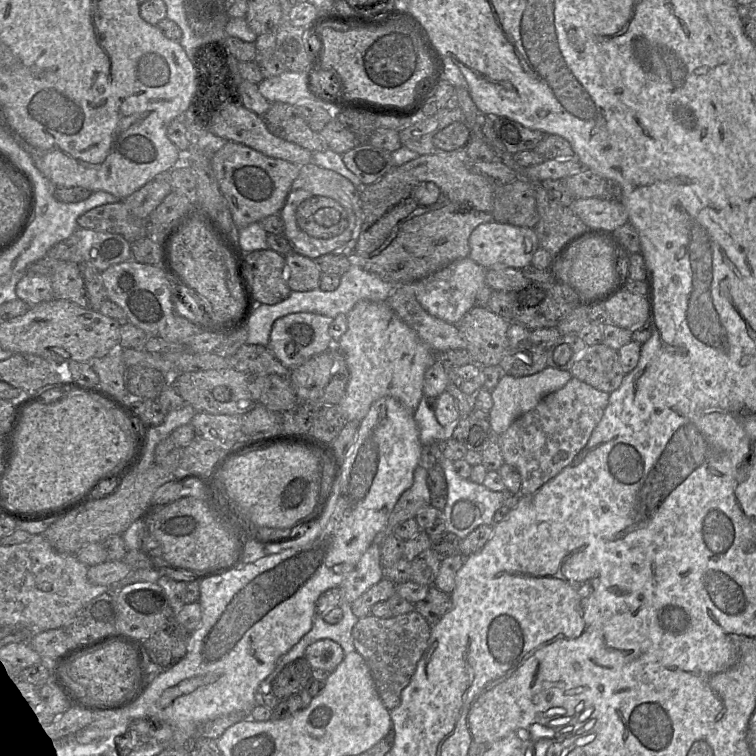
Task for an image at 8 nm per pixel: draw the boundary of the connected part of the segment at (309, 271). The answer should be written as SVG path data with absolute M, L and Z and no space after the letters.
M293 251L284 256L286 281L291 291L305 292L319 288L322 272L312 259Z

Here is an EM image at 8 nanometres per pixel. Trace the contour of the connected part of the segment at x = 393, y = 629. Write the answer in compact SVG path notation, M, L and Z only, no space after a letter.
M416 611L379 618L371 614L360 618L352 630L356 651L366 661L377 692L390 711L401 701L401 692L409 684L418 661L428 646L431 626L425 618Z

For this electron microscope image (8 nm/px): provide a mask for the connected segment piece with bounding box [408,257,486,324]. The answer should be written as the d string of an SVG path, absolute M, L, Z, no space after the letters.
M467 257L467 258L463 258L463 259L457 260L455 262L449 264L448 266L444 267L443 269L433 273L432 275L430 275L424 279L421 279L421 280L416 281L416 282L408 282L408 283L414 284L415 297L424 310L426 310L430 315L437 317L443 321L446 321L446 322L451 323L451 324L457 324L461 320L461 318L470 309L472 309L475 306L476 295L477 295L478 291L480 290L480 288L486 284L485 283L485 277L486 277L486 268L480 266L479 264L477 264L476 262L471 260L469 257Z

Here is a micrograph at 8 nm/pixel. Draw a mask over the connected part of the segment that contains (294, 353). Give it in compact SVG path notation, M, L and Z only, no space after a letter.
M292 313L277 319L271 329L268 349L287 369L300 366L333 346L329 326L333 318L312 313Z

